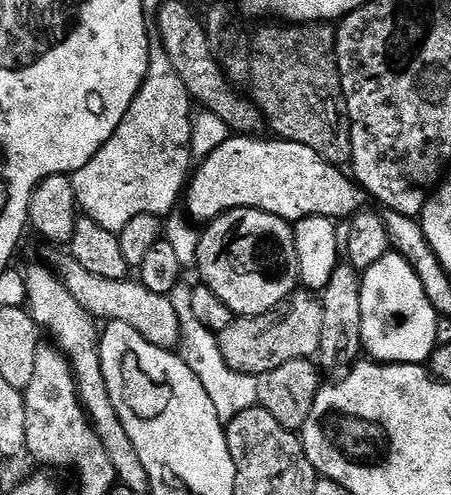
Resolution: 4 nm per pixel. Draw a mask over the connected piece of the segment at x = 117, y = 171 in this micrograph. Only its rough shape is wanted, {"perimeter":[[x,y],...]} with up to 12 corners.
{"perimeter":[[161,43],[112,138],[73,173],[101,231],[165,217],[191,98]]}

